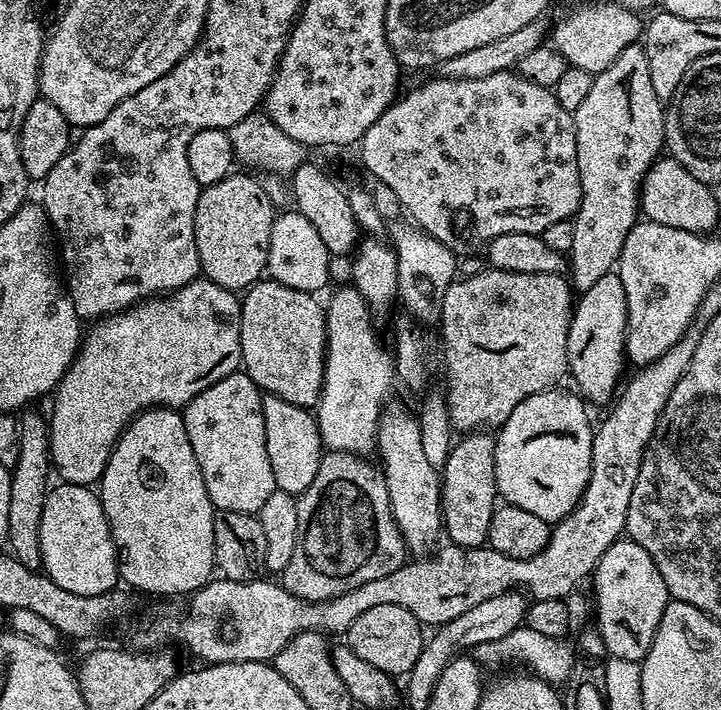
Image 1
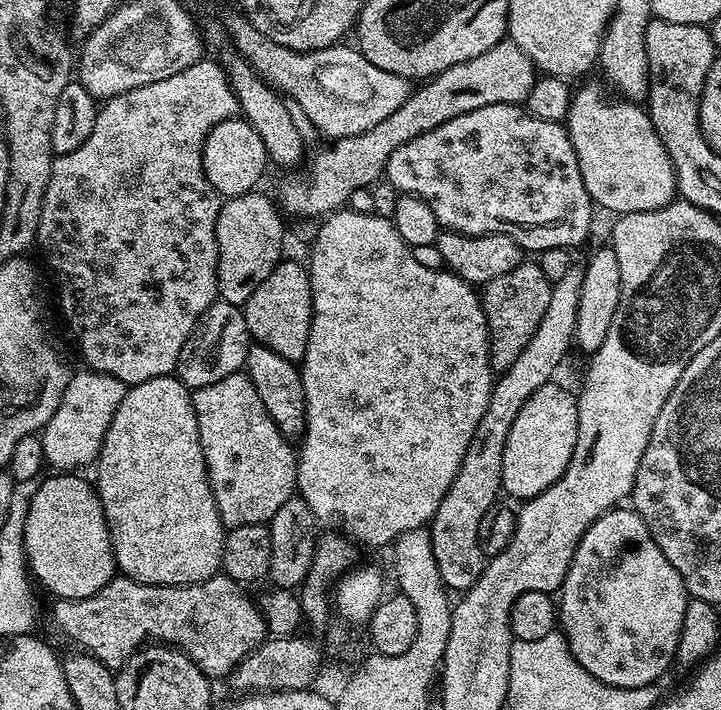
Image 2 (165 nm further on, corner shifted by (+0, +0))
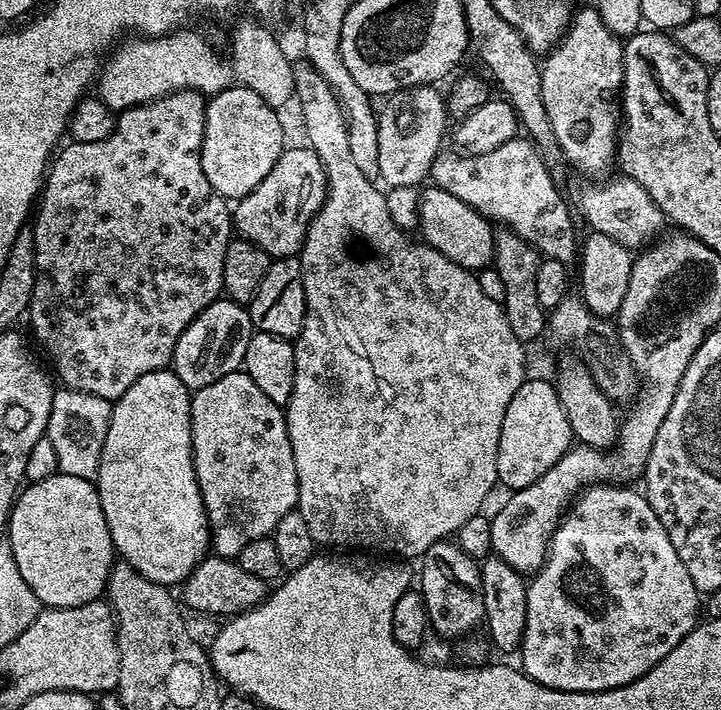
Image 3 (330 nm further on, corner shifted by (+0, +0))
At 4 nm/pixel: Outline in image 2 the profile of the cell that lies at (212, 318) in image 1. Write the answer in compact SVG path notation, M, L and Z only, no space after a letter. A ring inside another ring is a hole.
M217 299L200 315L196 329L190 334L186 346L182 346L182 354L176 363L175 375L190 390L210 386L230 374L241 371L248 358L250 337L243 311L235 304Z

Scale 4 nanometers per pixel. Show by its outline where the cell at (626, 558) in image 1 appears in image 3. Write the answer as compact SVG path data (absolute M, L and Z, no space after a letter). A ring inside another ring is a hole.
M616 482L594 484L581 491L548 543L548 556L543 566L527 581L527 586L526 630L518 653L519 667L534 682L563 692L605 692L642 678L642 674L658 666L658 662L662 662L662 658L666 658L666 654L670 654L670 650L674 650L674 646L692 632L698 623L696 615L702 612L702 594L694 586L694 578L690 578L686 566L682 566L682 558L678 558L678 550L674 550L670 542L670 534L666 534L666 526L662 526L658 514L654 514L647 496L643 491L636 489L635 492L632 486L621 486Z

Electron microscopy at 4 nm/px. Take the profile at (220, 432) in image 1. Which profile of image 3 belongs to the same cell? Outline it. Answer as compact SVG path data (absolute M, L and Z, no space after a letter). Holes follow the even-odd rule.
M237 370L192 392L191 440L196 481L200 483L208 515L211 551L217 556L239 557L242 546L250 546L250 542L263 536L271 537L278 522L282 522L300 502L285 409L271 402L243 370Z

